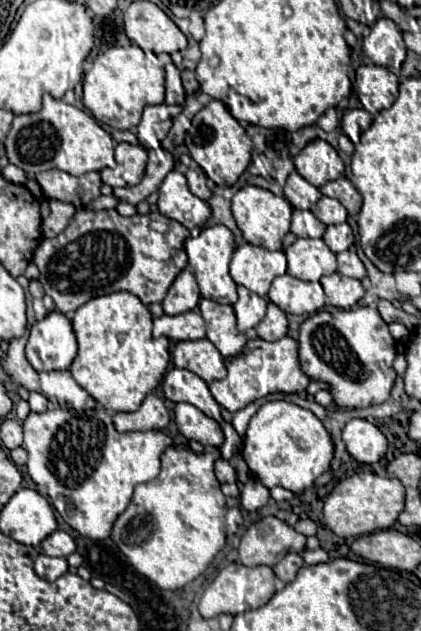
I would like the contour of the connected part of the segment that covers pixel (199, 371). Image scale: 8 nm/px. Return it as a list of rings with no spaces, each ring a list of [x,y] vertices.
[[[208,339],[176,343],[174,353],[172,353],[172,361],[176,367],[196,373],[206,383],[226,377],[224,359],[222,359],[220,351]]]

